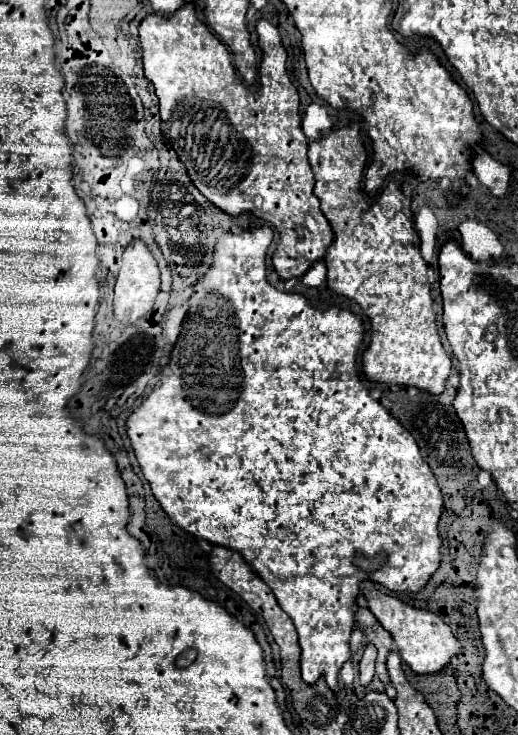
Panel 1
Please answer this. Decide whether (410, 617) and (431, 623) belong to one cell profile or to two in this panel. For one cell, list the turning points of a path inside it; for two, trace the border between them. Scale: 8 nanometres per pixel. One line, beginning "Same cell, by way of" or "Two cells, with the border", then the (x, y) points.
Same cell, by way of (421, 615)

